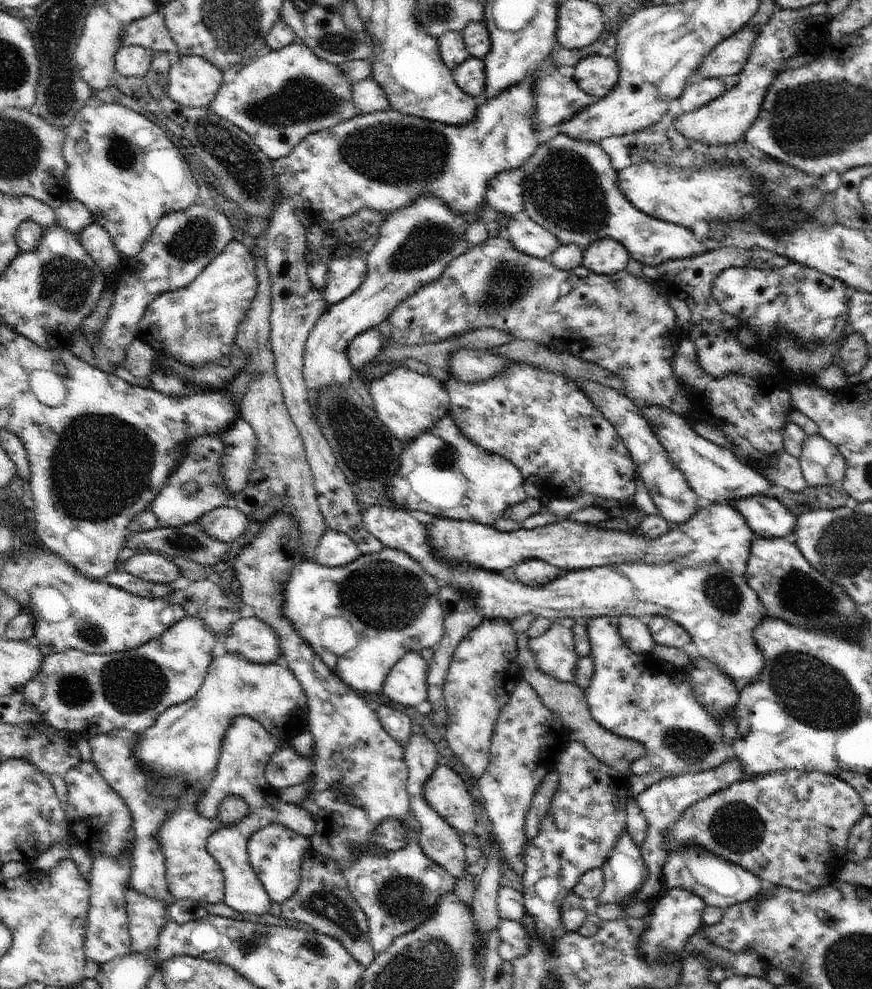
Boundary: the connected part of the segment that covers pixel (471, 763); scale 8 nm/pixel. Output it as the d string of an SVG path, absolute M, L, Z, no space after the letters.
M506 620L483 622L458 644L444 682L448 725L441 728L452 752L479 779L489 766L490 740L501 712L520 679L517 636Z

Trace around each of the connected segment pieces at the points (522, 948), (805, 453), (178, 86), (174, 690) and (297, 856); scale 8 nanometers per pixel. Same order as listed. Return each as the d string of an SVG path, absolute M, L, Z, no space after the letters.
M501 921L497 930L499 939L498 953L503 960L514 961L529 951L531 937L520 922Z
M818 433L804 440L800 469L809 487L822 487L842 483L845 476L845 459L828 440Z
M200 56L178 57L169 69L168 95L186 107L206 107L226 79L225 72Z
M192 616L168 628L158 639L130 651L106 655L69 649L48 655L43 659L40 673L26 684L23 694L25 700L41 713L41 722L62 732L90 738L127 729L140 735L156 723L162 712L187 702L200 691L217 636L206 627L204 620Z
M270 824L250 836L247 843L249 864L266 890L272 903L282 905L296 892L300 883L302 860L306 852L311 850L311 842L308 838L295 834L280 824Z

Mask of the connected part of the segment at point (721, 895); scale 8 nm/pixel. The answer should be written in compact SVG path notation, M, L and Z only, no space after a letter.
M689 847L670 854L665 863L664 877L668 889L681 887L697 894L706 905L726 909L737 903L750 901L764 886L764 881L736 864L712 855L706 849Z

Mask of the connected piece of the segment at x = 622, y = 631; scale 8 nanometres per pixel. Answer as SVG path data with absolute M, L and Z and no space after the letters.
M623 615L619 620L619 634L626 646L638 655L652 655L656 644L643 619Z

